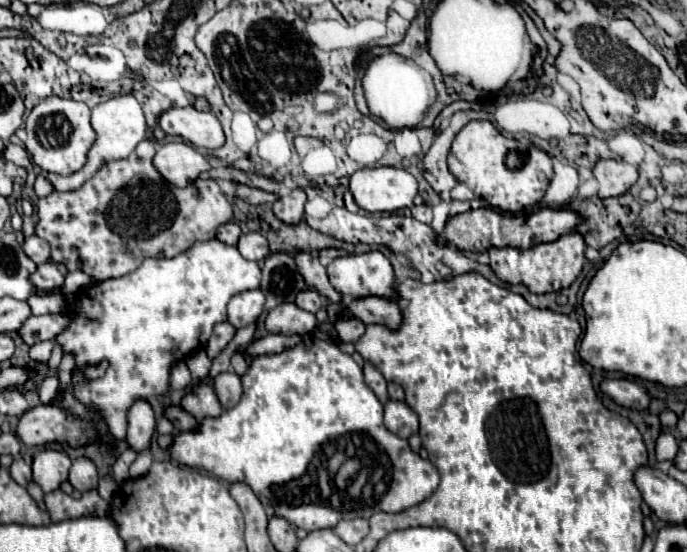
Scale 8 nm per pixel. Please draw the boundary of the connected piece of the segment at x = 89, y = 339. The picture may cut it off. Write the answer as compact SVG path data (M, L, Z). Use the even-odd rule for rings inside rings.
M207 240L207 242L195 242L187 252L181 252L179 256L175 258L147 258L135 272L129 272L127 276L119 276L119 278L111 278L111 280L101 280L101 282L93 282L89 288L85 288L77 300L67 308L67 314L69 314L69 324L67 328L57 334L55 342L61 344L63 352L65 354L73 354L75 356L75 370L73 370L73 396L83 402L91 412L99 414L101 420L105 420L109 432L115 436L115 440L125 440L125 430L127 430L127 408L131 406L133 400L137 398L151 398L151 396L157 396L157 394L163 394L167 388L169 388L169 372L171 372L171 366L177 362L177 360L183 360L187 358L193 350L197 348L203 348L213 332L213 326L227 320L227 302L231 296L243 292L243 290L253 290L253 288L259 288L259 282L261 282L261 268L257 266L257 262L251 262L251 260L245 260L239 250L235 246L227 246L219 240ZM99 360L107 360L109 362L109 368L103 376L99 376L99 380L83 380L83 384L79 384L79 368L83 368L83 364L99 364Z

